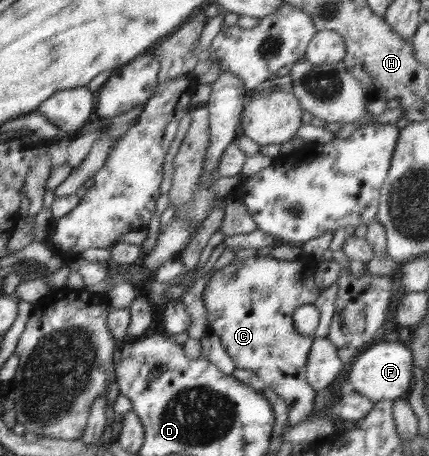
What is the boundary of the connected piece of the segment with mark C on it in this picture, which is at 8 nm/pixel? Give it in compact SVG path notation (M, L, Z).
M245 253L247 259L239 260L239 255L225 267L210 275L203 291L203 300L207 309L208 330L215 333L223 348L229 353L236 368L249 369L263 381L265 386L275 391L287 403L288 424L290 427L307 419L315 406L317 391L309 385L306 377L306 364L314 336L297 332L293 325L295 310L305 304L314 305L322 291L315 284L315 258L300 258L292 260L275 260L270 255Z

